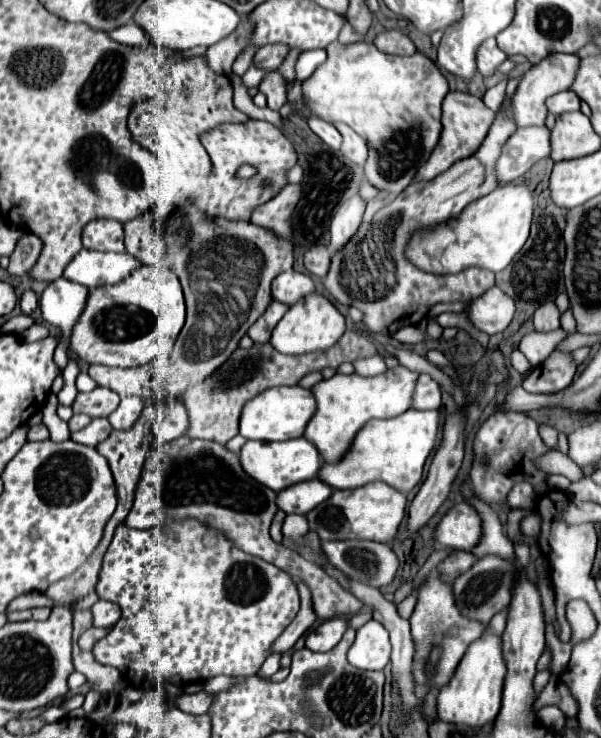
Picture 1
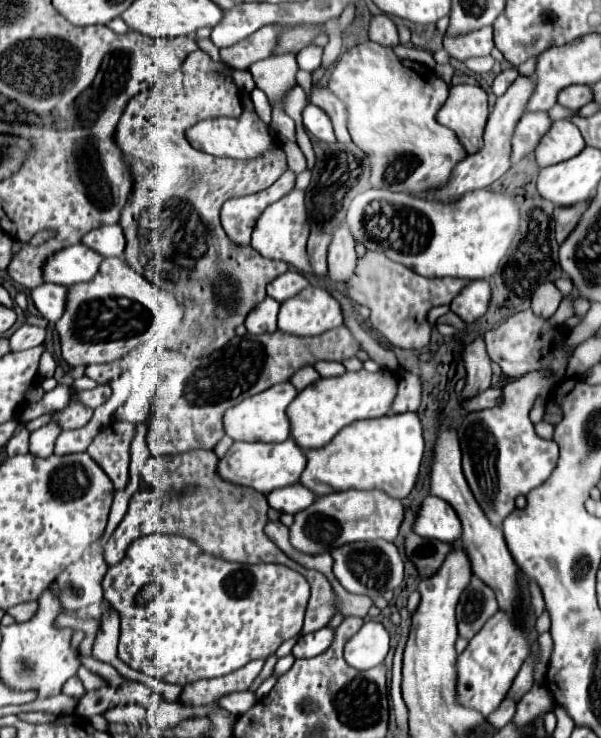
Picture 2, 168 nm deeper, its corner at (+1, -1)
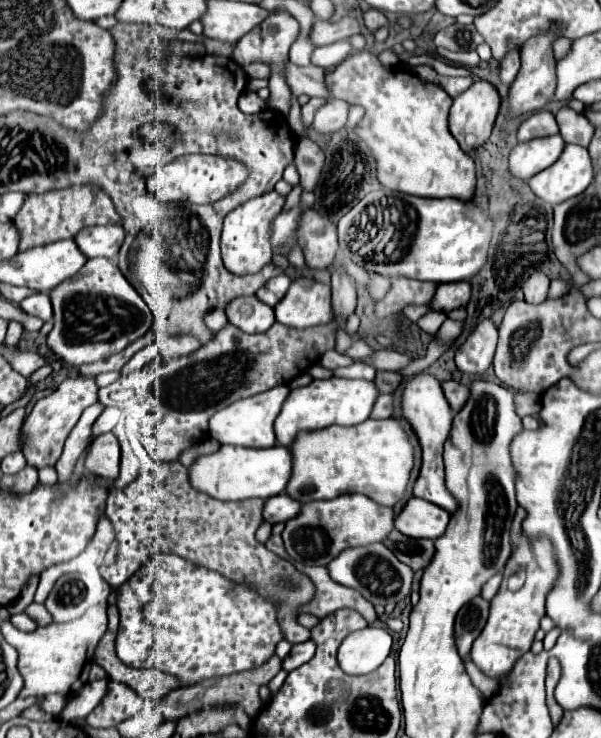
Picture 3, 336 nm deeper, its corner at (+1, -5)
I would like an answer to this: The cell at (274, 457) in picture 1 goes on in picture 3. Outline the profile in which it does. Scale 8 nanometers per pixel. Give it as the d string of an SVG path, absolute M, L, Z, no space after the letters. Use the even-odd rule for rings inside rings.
M222 445L216 453L200 455L188 469L190 485L194 485L200 493L206 493L220 501L242 501L242 499L268 499L280 495L286 489L286 483L292 473L292 457L290 451L282 445L274 445L268 449L248 449Z

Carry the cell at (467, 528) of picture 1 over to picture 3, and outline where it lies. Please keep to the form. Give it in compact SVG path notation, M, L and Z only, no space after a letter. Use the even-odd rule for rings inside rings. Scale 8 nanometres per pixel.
M408 499L402 511L394 517L394 527L414 539L436 539L446 531L450 513L424 499Z

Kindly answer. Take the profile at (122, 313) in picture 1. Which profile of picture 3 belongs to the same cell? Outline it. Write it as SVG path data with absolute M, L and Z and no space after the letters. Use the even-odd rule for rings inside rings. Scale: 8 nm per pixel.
M88 259L78 271L78 277L70 277L70 281L62 281L58 289L50 291L50 299L54 307L54 327L46 343L56 357L74 367L102 361L122 351L152 327L150 307L112 259Z

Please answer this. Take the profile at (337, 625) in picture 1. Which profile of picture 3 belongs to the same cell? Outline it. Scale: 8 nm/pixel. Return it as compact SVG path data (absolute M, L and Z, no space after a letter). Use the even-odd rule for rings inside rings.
M304 641L304 643L298 643L298 645L292 645L290 653L286 655L286 659L282 661L282 669L284 671L294 671L296 667L304 665L306 661L310 661L314 657L314 643L312 641Z

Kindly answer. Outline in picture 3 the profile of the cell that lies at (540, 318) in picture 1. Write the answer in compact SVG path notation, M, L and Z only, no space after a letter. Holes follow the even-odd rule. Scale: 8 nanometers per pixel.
M532 273L524 285L522 285L522 291L524 291L524 297L528 303L542 303L546 299L546 293L548 293L548 285L550 285L550 279L546 273Z

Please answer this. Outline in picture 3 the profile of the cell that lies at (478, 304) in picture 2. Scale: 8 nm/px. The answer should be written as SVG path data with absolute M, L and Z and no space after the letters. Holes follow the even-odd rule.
M458 281L458 283L446 283L438 285L438 293L434 293L434 301L430 301L432 311L452 311L456 307L462 307L470 301L470 283Z

